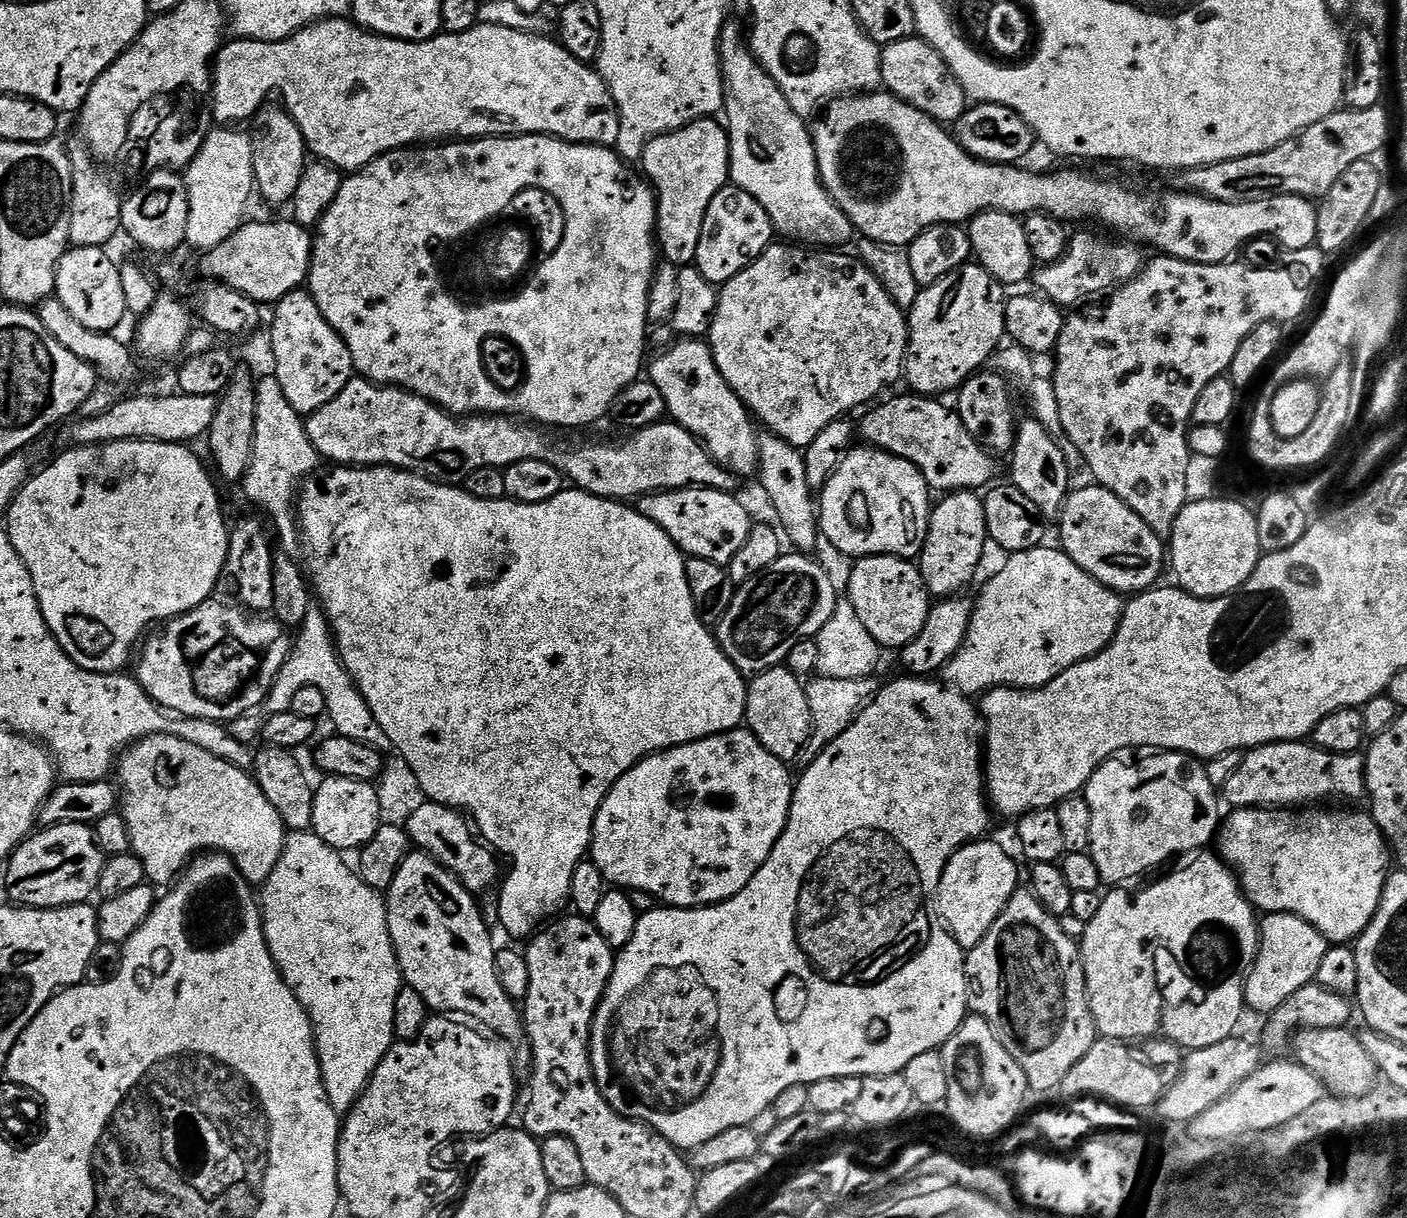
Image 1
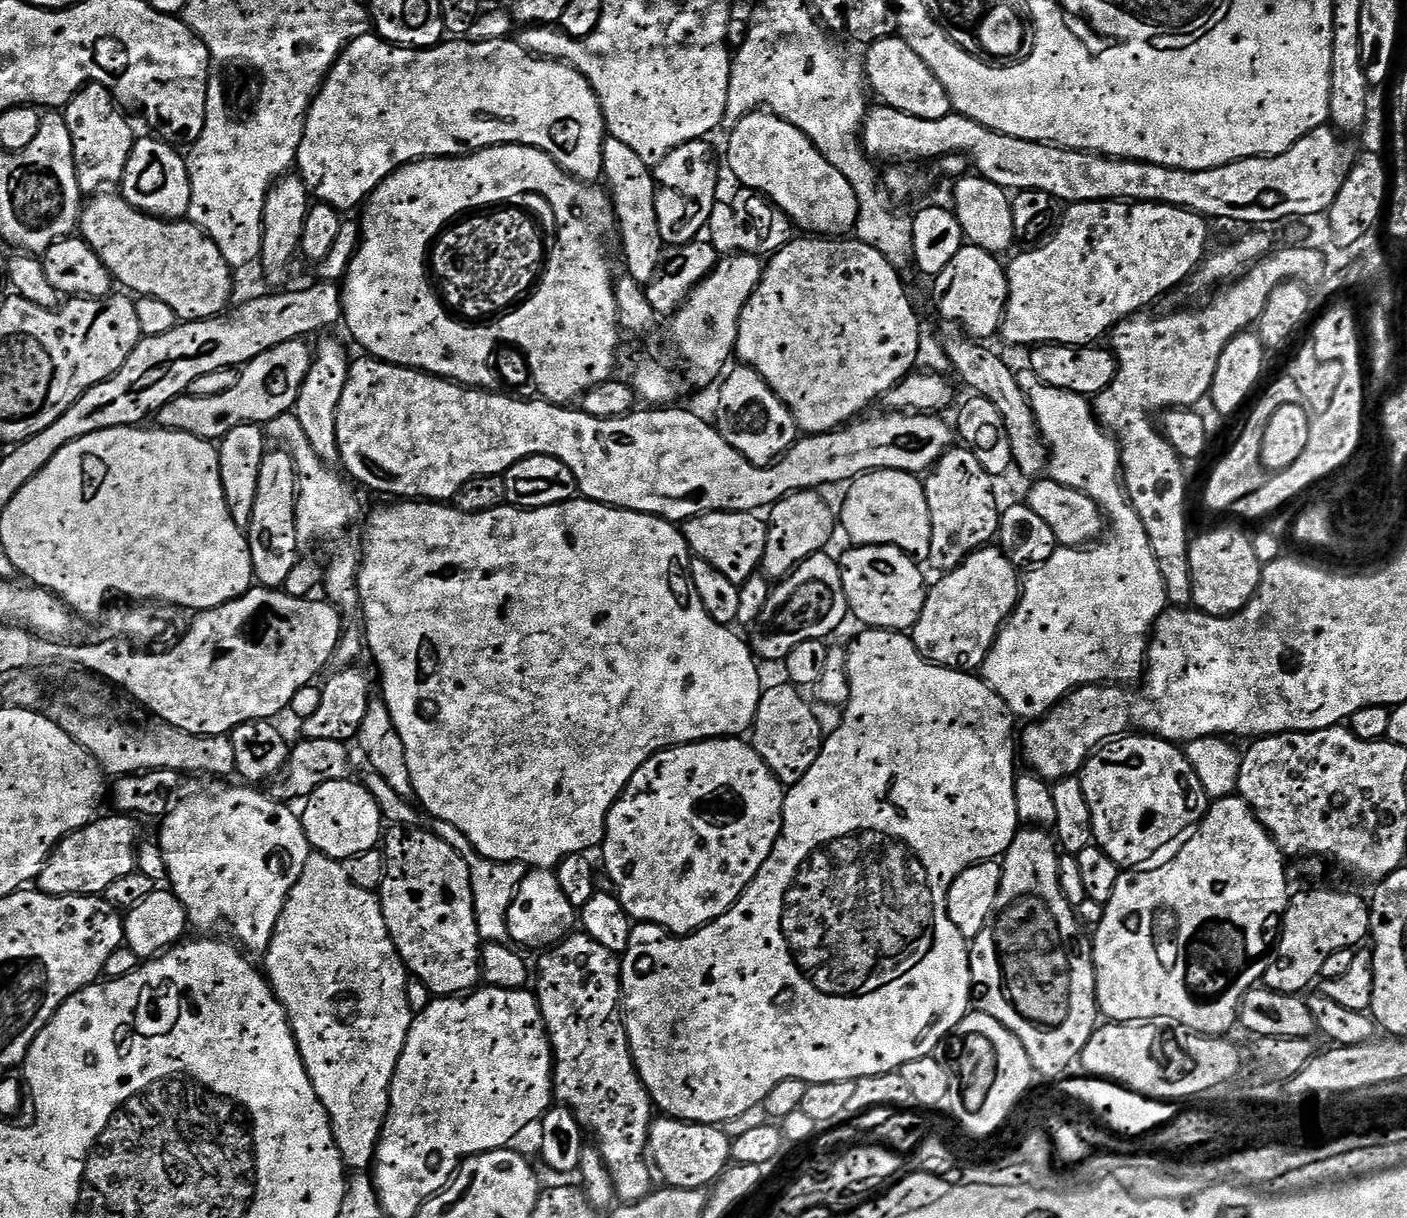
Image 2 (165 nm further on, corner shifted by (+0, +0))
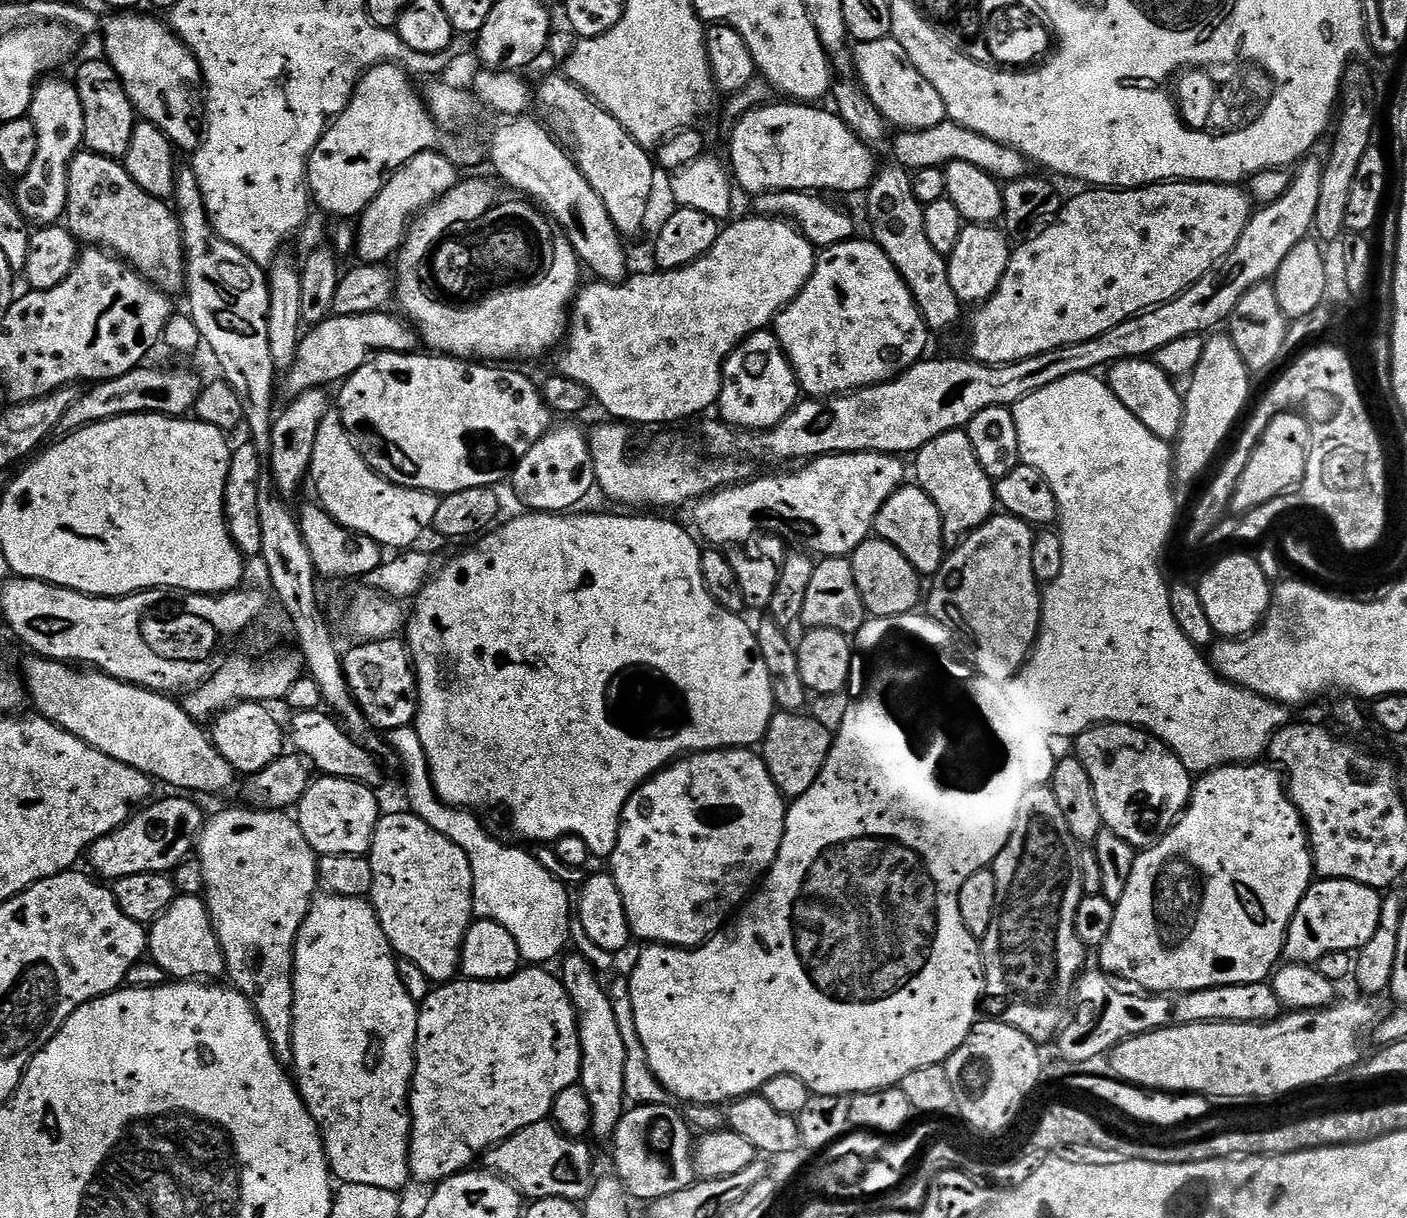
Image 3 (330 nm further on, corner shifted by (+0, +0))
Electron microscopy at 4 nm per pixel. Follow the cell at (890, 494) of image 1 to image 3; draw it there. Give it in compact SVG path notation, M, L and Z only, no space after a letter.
M919 486L899 488L878 510L874 532L879 539L893 544L913 564L921 577L931 578L944 565L946 545L942 534L942 518L938 506Z

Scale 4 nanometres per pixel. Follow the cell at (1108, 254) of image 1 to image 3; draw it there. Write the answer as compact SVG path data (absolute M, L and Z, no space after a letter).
M1165 182L1150 184L1146 188L1125 188L1123 190L1084 190L1081 196L1065 203L1054 219L1045 227L1045 232L1037 231L1031 238L1025 239L1020 249L1013 251L1008 258L1006 274L998 286L998 290L989 300L975 309L972 325L968 328L968 348L971 359L979 364L1013 364L1019 360L1030 358L1034 354L1046 354L1046 350L1058 350L1062 346L1070 346L1074 342L1086 342L1090 338L1098 338L1106 334L1114 326L1126 322L1131 316L1139 316L1160 304L1169 304L1176 296L1180 296L1194 286L1221 260L1225 260L1238 246L1238 238L1242 238L1242 230L1246 230L1248 220L1254 211L1253 201L1243 187L1235 184L1217 184L1215 182Z

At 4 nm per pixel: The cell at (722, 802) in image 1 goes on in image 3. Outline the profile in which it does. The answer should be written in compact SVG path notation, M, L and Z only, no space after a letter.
M726 748L718 752L698 752L695 754L685 755L683 758L677 759L675 762L668 765L661 772L656 773L655 776L651 776L645 784L640 785L636 789L636 792L629 800L626 802L624 807L624 812L620 816L620 829L618 830L618 842L614 846L612 855L610 857L610 863L612 863L612 868L610 867L610 875L614 878L614 882L618 886L619 893L622 894L623 905L626 909L626 916L628 922L629 933L636 939L646 944L649 943L659 943L666 944L668 947L681 947L681 948L693 948L699 944L703 944L705 940L713 935L714 932L719 931L725 925L727 921L727 914L731 915L736 909L739 909L741 905L749 899L750 893L761 883L762 877L767 873L768 869L772 867L774 858L778 854L778 850L782 846L782 834L784 833L784 818L786 815L786 798L778 790L778 786L770 778L768 773L768 767L765 766L763 759L759 755L755 756L755 751L749 750L747 748Z

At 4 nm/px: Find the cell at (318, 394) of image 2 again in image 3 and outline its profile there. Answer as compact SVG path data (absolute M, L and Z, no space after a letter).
M336 410L325 412L322 422L318 426L318 438L314 438L310 484L316 487L317 497L315 496L315 499L341 526L348 528L358 536L374 538L374 542L378 542L381 549L384 550L388 550L388 548L408 550L419 545L416 543L419 542L420 535L423 534L424 528L425 530L431 529L435 511L438 510L441 502L441 497L434 492L403 488L375 472L368 465L363 454L360 453L356 441L344 429L344 423L340 421L339 411Z

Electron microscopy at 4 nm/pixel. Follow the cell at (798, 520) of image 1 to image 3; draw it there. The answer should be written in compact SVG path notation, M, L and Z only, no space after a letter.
M765 330L750 335L724 361L720 396L716 403L721 421L738 430L768 431L776 428L800 400L796 373L782 351L775 333Z

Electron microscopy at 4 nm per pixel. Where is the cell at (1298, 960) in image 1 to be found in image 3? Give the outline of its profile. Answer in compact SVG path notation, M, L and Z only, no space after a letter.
M1317 879L1309 886L1298 910L1294 910L1294 918L1284 936L1283 959L1293 964L1315 965L1316 961L1326 954L1334 954L1335 952L1355 953L1362 946L1366 946L1366 942L1370 942L1370 938L1374 938L1374 930L1378 930L1381 914L1382 896L1377 889L1362 886L1358 882L1350 882L1349 880Z

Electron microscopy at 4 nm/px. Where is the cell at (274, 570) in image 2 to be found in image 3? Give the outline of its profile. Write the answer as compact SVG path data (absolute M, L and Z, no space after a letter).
M311 388L287 401L284 413L277 415L272 422L272 442L267 453L272 466L270 479L281 496L292 498L309 479L312 471L314 438L318 438L318 426L325 412L329 411L327 391L324 388Z

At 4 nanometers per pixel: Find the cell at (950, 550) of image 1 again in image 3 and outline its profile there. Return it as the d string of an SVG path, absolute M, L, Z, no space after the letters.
M967 431L947 432L922 446L915 453L915 483L938 506L945 545L965 540L975 528L991 520L998 508L994 481L978 466L978 454L970 446Z

